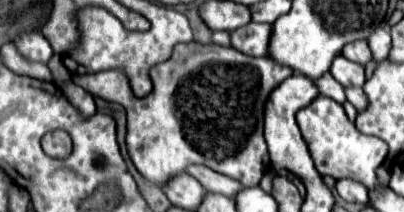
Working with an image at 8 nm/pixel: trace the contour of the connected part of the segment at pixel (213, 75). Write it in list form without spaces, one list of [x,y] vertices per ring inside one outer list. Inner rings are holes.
[[[178,44],[172,52],[172,56],[166,62],[160,62],[152,66],[150,78],[152,78],[152,92],[144,98],[136,98],[130,90],[129,80],[124,78],[120,70],[108,70],[108,72],[96,72],[86,76],[74,76],[74,84],[80,84],[86,92],[92,96],[118,102],[124,106],[128,116],[128,134],[126,134],[126,146],[130,160],[138,168],[138,172],[158,186],[164,186],[164,182],[180,172],[186,170],[190,164],[204,164],[212,168],[214,172],[220,172],[224,176],[230,176],[244,186],[258,186],[264,172],[270,166],[266,140],[262,134],[262,112],[264,104],[270,96],[270,92],[288,76],[294,72],[286,66],[276,64],[268,56],[252,58],[246,56],[230,46],[218,46],[218,44]],[[192,62],[208,62],[208,68],[192,68]]]

